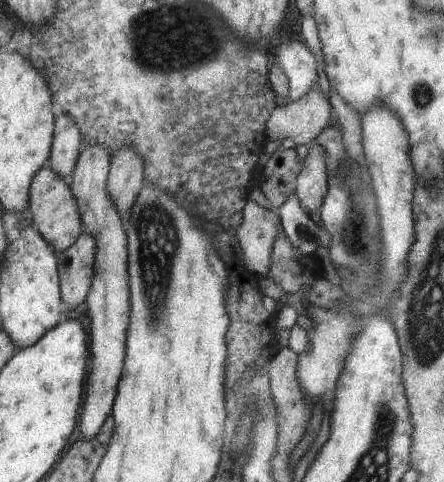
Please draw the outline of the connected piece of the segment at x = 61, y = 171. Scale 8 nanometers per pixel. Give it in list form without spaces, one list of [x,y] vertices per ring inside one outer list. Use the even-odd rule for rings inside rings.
[[[63,113],[56,118],[47,166],[67,185],[79,155],[82,138],[73,117]]]

